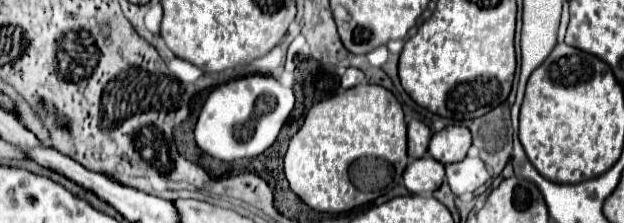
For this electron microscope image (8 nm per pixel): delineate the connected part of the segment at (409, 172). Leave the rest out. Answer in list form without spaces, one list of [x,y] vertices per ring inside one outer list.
[[[432,156],[412,160],[404,170],[404,186],[412,194],[432,194],[444,180],[444,164]]]

